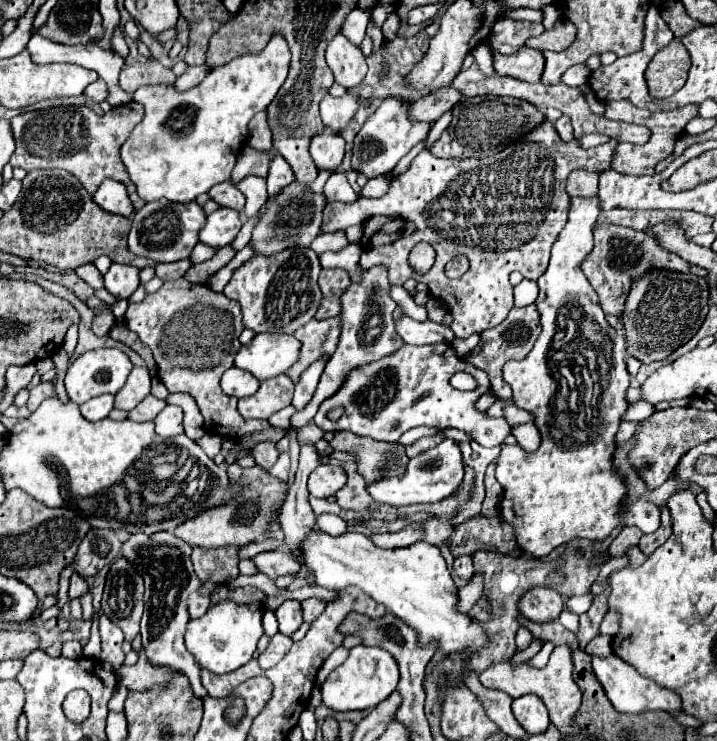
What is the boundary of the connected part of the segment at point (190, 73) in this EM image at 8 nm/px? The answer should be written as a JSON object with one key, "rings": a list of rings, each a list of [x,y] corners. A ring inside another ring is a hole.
{"rings":[[[203,64],[203,66],[189,66],[187,72],[173,82],[173,86],[175,86],[177,90],[193,88],[193,86],[197,86],[197,84],[207,76],[207,72],[209,72],[209,68],[207,68],[205,64]]]}

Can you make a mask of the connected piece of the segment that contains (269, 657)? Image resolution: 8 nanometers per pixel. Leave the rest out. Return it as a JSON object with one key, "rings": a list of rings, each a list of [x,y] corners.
{"rings":[[[275,634],[273,638],[271,638],[271,642],[269,642],[269,646],[267,646],[267,650],[259,656],[259,664],[261,664],[261,668],[271,668],[271,666],[275,666],[287,652],[289,652],[289,648],[291,648],[291,638],[287,638],[287,636],[281,636],[281,634]]]}

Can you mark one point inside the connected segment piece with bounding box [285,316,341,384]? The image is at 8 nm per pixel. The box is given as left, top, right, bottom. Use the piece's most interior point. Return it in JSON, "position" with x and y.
{"position":[318,338]}

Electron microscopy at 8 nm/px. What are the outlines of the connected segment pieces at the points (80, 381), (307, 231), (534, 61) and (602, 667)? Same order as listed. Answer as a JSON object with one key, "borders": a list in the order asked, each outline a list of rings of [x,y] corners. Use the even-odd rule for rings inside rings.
{"borders":[[[[117,348],[89,350],[89,352],[81,354],[79,358],[75,358],[71,362],[71,366],[67,368],[67,374],[65,374],[65,390],[67,390],[67,396],[71,398],[71,402],[83,404],[83,402],[87,402],[87,400],[91,400],[95,396],[101,396],[101,394],[115,394],[125,384],[131,368],[133,368],[133,364],[127,358],[127,354],[123,354]]],[[[291,182],[285,186],[275,198],[267,198],[265,208],[259,212],[259,222],[253,228],[249,244],[253,246],[253,254],[273,256],[287,248],[295,246],[311,246],[311,242],[321,234],[323,208],[327,200],[323,194],[315,194],[307,184]]],[[[521,48],[509,56],[499,54],[495,50],[493,52],[493,68],[497,74],[505,74],[505,76],[513,76],[525,82],[539,82],[541,80],[541,72],[545,66],[545,58],[543,52],[537,52],[533,48]]],[[[609,656],[609,658],[593,658],[593,670],[599,678],[599,682],[603,684],[607,698],[611,700],[613,708],[617,712],[623,714],[641,714],[647,710],[665,710],[665,712],[681,712],[681,696],[675,694],[673,690],[661,688],[659,684],[655,684],[653,680],[637,674],[637,670],[623,662],[619,656]]]]}

